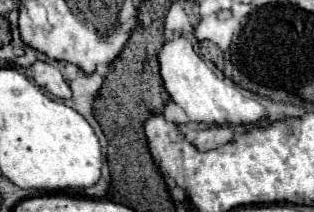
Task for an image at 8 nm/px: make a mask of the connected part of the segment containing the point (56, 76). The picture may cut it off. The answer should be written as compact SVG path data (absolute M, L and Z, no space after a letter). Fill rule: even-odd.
M37 60L31 66L31 76L45 92L53 94L55 98L61 98L61 100L71 98L71 88L63 80L63 74L61 74L61 70L57 66L53 66L49 62L43 62L43 60Z

